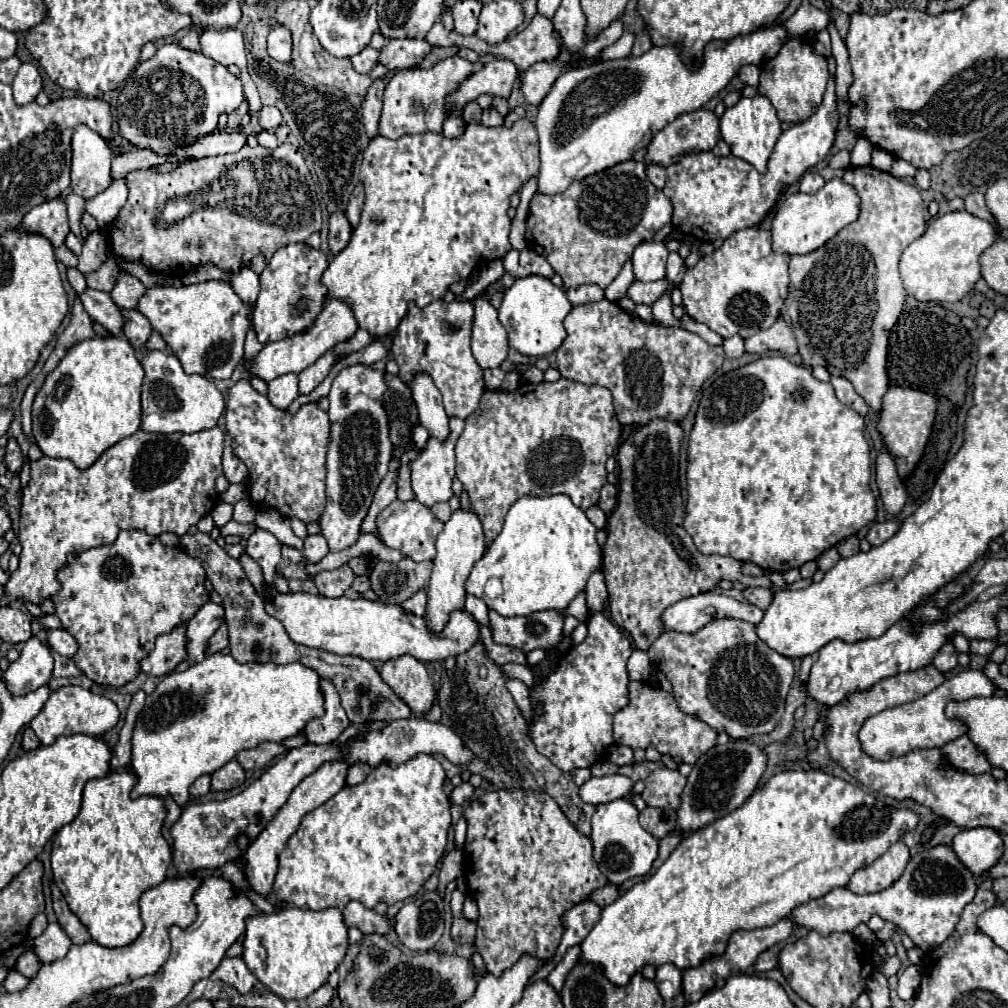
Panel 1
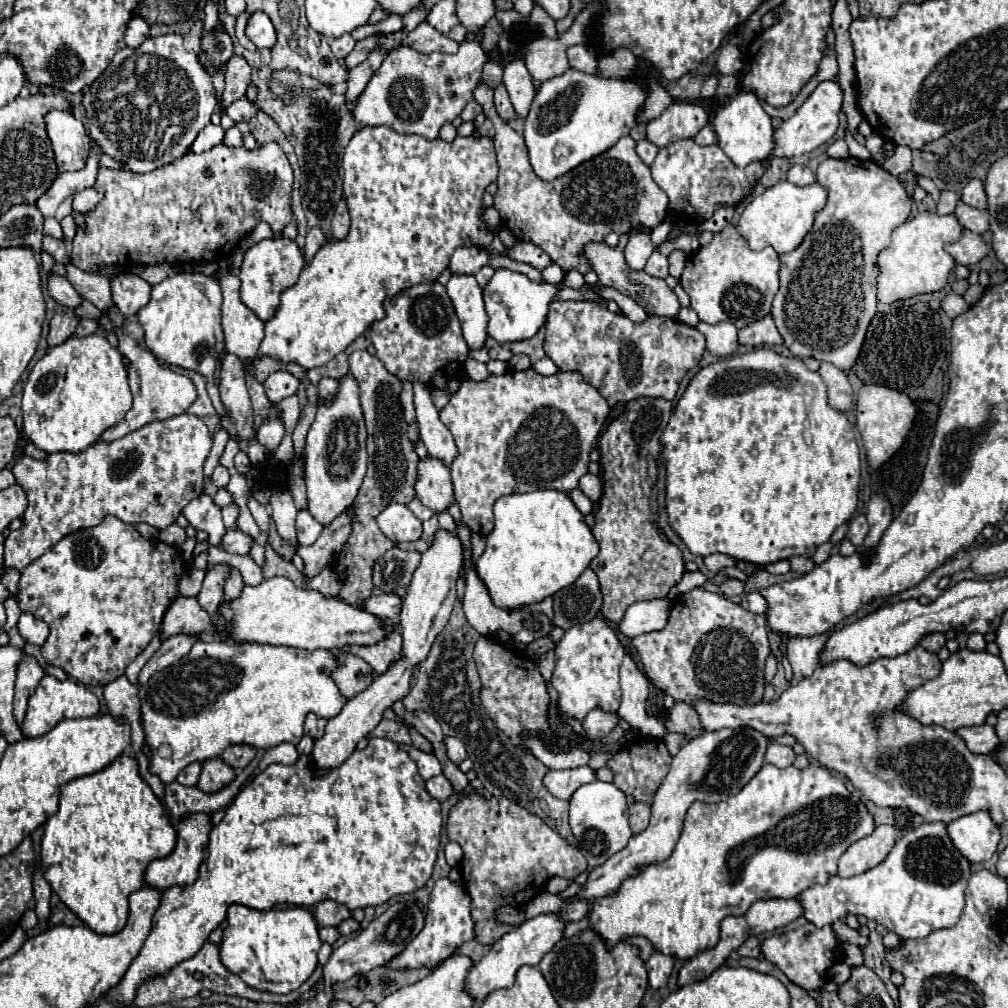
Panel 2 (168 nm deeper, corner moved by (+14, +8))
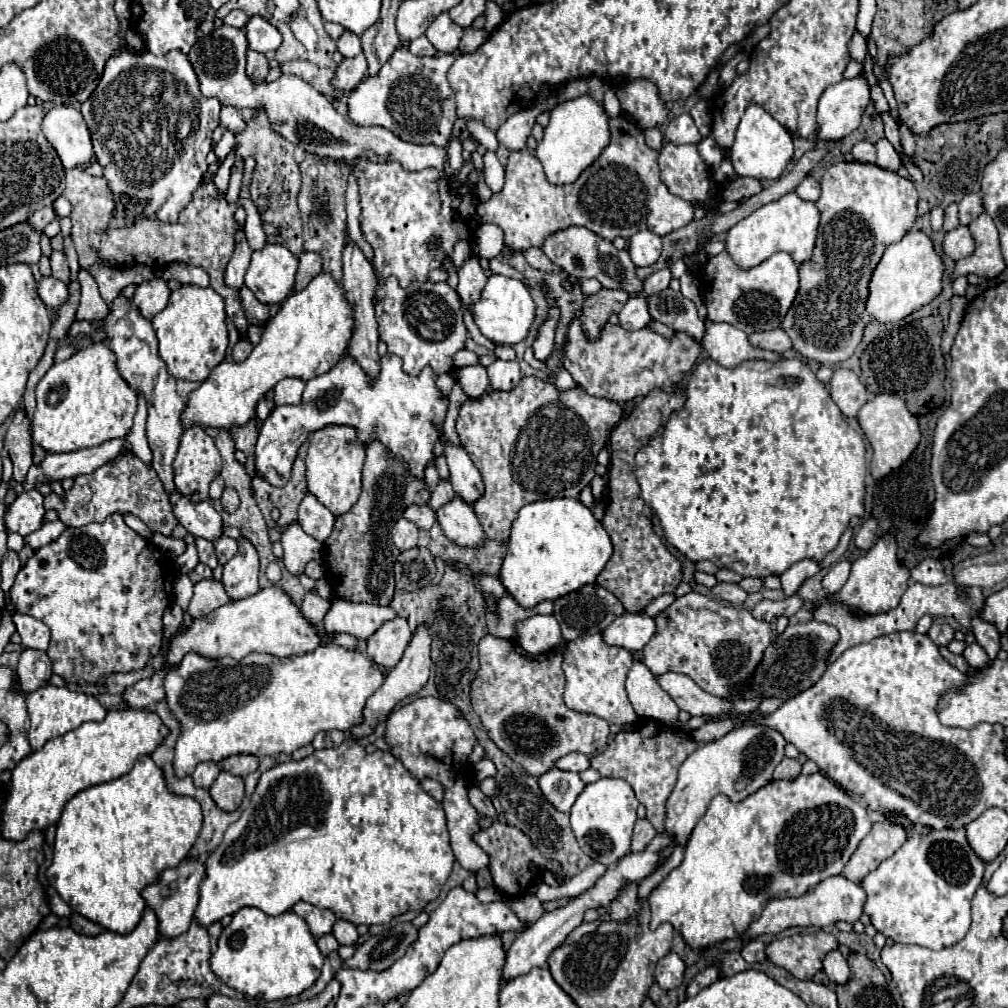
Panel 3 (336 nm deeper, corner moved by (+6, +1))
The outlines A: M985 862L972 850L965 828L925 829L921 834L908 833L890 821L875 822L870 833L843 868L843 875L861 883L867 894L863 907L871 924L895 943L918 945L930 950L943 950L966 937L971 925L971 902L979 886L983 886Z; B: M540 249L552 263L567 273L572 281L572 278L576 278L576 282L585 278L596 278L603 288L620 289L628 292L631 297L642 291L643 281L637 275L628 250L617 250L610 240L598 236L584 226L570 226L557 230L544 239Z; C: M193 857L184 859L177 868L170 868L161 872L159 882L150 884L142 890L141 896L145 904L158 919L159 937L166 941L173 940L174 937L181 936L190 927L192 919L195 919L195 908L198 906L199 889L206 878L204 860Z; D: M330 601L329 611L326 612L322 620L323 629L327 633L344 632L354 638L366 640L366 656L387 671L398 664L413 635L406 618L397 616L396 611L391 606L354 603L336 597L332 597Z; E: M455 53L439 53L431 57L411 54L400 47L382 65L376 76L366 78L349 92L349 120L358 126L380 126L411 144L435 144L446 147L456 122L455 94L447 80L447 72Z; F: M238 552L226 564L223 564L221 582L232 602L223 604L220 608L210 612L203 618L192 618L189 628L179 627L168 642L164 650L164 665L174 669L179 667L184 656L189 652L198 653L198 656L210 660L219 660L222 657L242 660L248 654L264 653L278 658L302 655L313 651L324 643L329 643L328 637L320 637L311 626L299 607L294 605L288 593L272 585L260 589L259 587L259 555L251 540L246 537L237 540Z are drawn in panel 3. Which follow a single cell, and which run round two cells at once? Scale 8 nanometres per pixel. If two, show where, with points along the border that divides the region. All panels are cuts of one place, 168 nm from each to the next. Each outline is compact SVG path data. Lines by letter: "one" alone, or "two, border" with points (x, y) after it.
A: two, border (908, 833), (900, 847), (886, 857), (861, 882)
B: one
C: one
D: two, border (396, 615), (385, 621), (366, 640)
E: one
F: two, border (260, 589), (252, 595), (232, 601)

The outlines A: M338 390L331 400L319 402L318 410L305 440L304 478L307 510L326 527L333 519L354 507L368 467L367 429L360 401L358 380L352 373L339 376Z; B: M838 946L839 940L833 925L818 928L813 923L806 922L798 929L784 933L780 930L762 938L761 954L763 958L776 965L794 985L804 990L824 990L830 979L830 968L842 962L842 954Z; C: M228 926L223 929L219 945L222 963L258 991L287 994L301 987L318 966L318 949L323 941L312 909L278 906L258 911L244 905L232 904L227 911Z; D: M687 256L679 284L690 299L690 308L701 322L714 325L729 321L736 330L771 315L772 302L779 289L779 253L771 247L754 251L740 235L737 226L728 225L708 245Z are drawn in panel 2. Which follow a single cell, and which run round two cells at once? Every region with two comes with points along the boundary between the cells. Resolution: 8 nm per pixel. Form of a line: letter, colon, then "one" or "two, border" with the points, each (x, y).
A: one
B: one
C: one
D: one

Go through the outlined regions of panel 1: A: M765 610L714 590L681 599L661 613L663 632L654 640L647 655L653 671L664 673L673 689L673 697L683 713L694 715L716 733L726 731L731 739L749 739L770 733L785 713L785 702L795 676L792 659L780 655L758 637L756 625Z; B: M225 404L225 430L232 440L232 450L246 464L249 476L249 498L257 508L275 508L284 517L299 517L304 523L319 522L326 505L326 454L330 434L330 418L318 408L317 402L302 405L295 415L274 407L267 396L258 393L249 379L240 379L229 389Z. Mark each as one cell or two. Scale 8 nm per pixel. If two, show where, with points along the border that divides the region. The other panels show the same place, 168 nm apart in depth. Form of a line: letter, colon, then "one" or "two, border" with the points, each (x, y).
A: two, border (755, 625), (741, 618), (716, 616), (694, 632), (663, 632)
B: one

